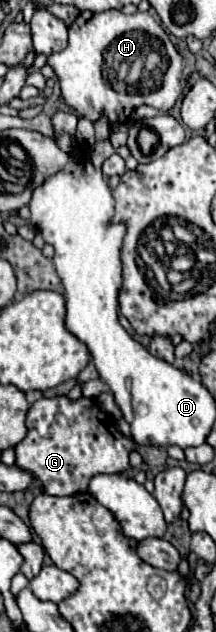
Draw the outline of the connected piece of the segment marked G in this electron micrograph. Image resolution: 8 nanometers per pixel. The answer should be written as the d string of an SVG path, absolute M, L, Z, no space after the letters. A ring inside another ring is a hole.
M66 395L42 397L34 401L26 415L28 433L16 449L16 465L40 479L48 495L86 493L88 481L100 473L122 473L128 465L128 455L138 445L124 435L116 435L114 419L100 409L94 399L80 397L76 401Z

